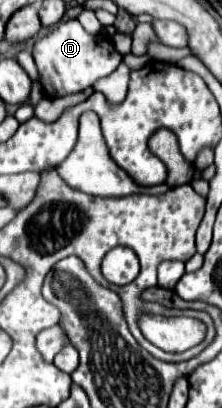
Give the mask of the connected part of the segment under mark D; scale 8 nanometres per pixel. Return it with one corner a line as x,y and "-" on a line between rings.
77,19
57,23
45,37
37,39
33,45
33,59
39,71
39,83
47,97
63,97
79,93
85,87
95,85
97,79
111,75
123,57
113,47
113,41
105,35
89,35

